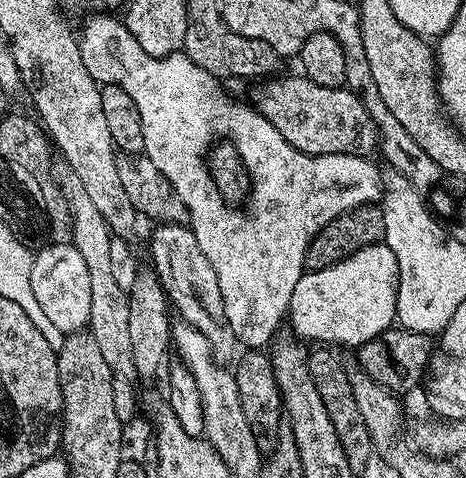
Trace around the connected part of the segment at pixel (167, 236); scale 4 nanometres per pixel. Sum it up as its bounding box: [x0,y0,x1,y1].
[151,223,229,347]

